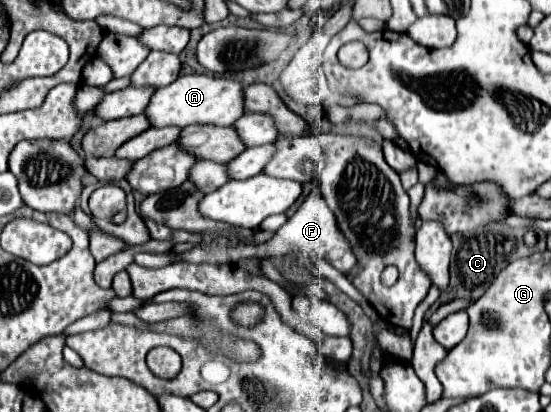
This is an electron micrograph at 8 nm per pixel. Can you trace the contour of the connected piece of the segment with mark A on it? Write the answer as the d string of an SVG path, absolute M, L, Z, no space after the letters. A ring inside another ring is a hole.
M180 75L172 85L156 89L150 105L146 107L146 117L154 127L168 125L194 125L194 123L210 123L210 125L234 125L244 115L244 87L240 81L228 77L212 77L212 75Z

